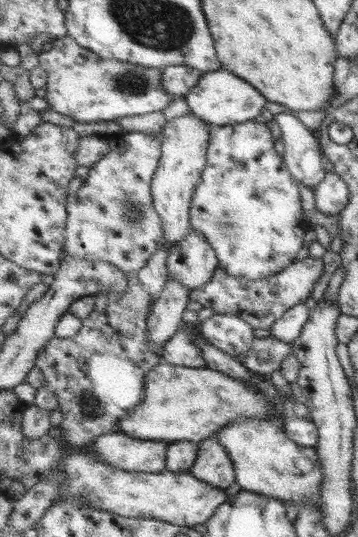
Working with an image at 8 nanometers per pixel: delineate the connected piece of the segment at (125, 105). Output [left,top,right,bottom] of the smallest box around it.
[38,34,175,122]

